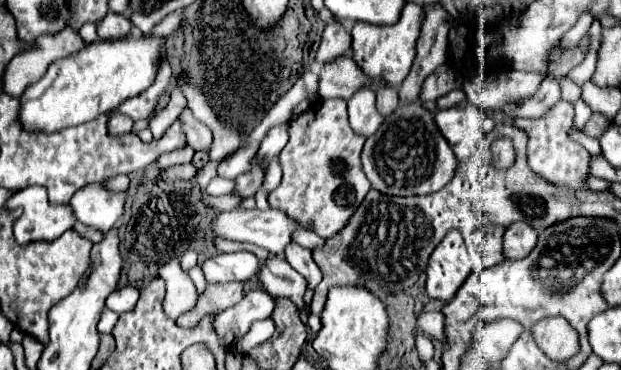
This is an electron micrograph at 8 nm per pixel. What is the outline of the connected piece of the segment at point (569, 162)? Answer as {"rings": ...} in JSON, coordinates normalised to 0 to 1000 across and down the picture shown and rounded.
{"rings":[[[902,268],[876,316],[828,322],[828,338],[850,365],[850,446],[860,468],[899,505],[921,516],[947,511],[944,478],[950,473],[950,414],[934,386],[918,376],[918,349],[924,343],[924,284],[918,273]]]}

